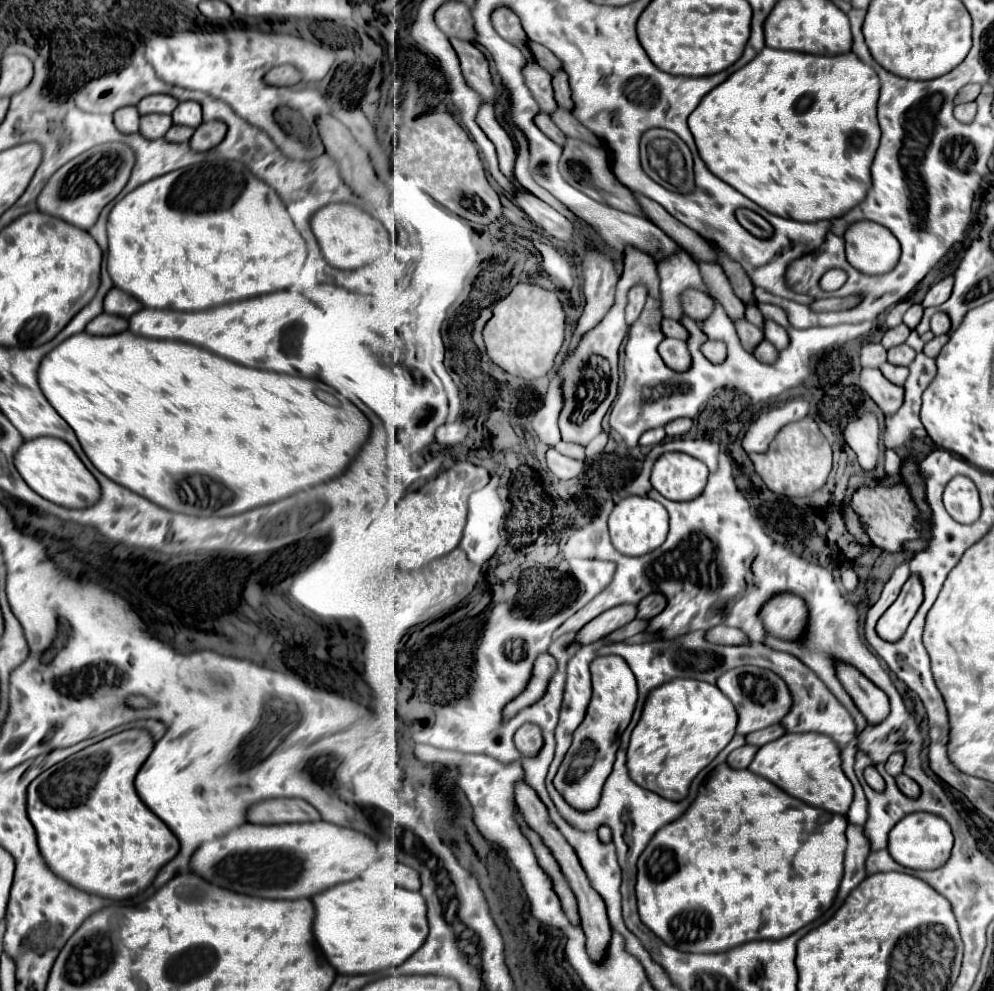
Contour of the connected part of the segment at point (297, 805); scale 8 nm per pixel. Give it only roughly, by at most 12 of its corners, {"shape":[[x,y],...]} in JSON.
{"shape":[[266,799],[246,813],[248,823],[318,821],[302,799]]}

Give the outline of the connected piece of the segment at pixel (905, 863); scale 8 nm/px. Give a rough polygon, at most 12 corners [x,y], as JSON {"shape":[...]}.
{"shape":[[932,813],[904,817],[888,853],[908,869],[942,867],[950,825]]}

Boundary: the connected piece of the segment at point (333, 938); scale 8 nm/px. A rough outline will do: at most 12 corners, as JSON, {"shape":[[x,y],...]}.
{"shape":[[364,879],[312,897],[342,975],[404,963],[426,939],[420,893]]}

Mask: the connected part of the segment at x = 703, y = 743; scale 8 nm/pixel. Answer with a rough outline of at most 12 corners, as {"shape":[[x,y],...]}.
{"shape":[[716,685],[654,689],[632,731],[632,781],[670,801],[730,743]]}

